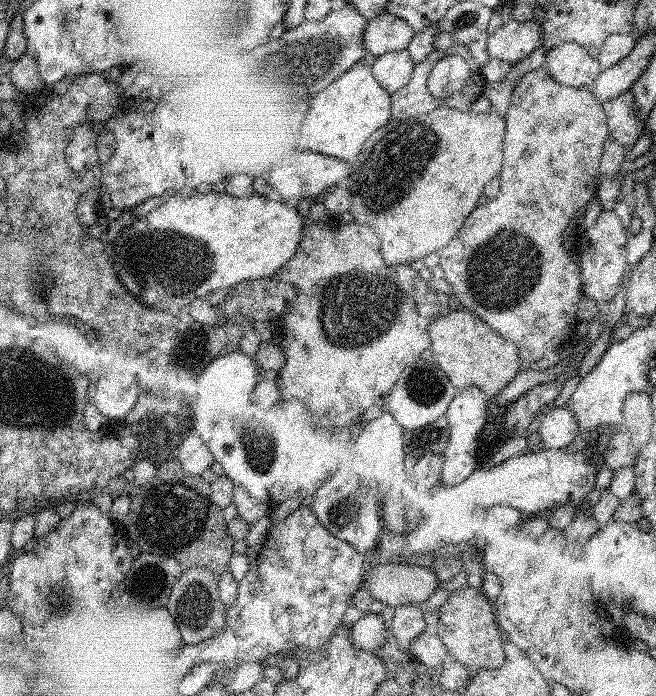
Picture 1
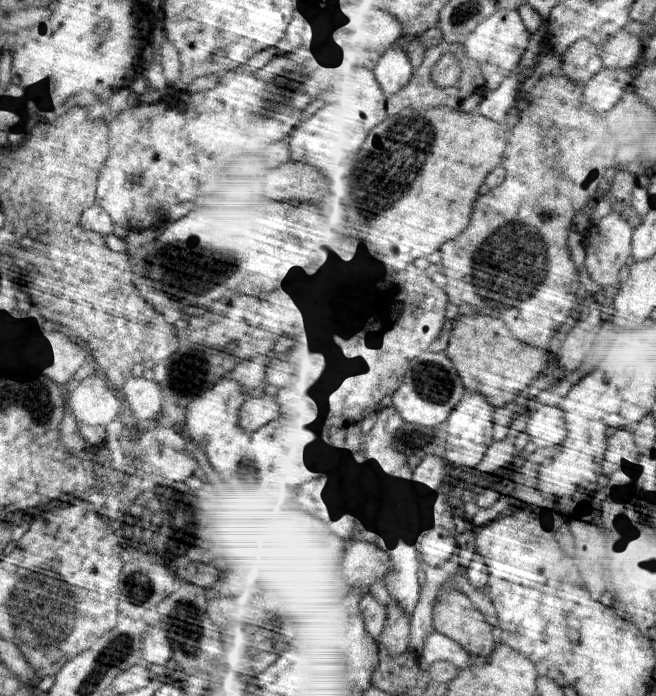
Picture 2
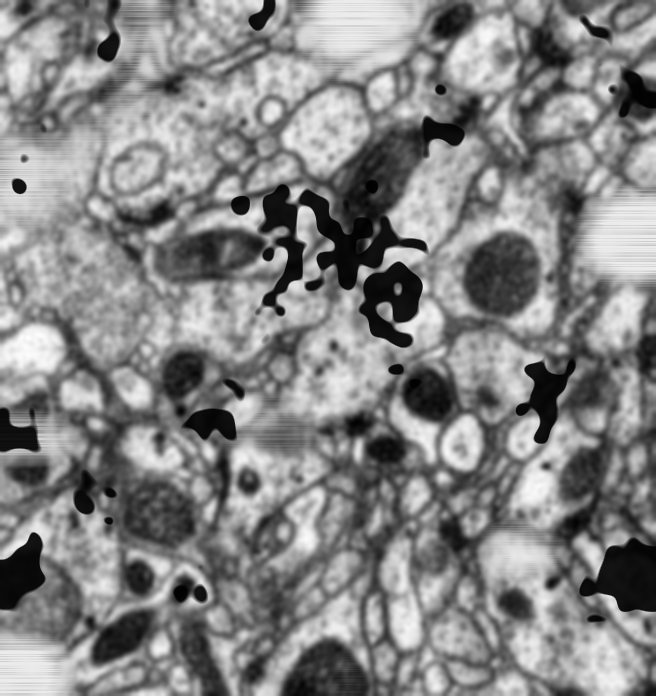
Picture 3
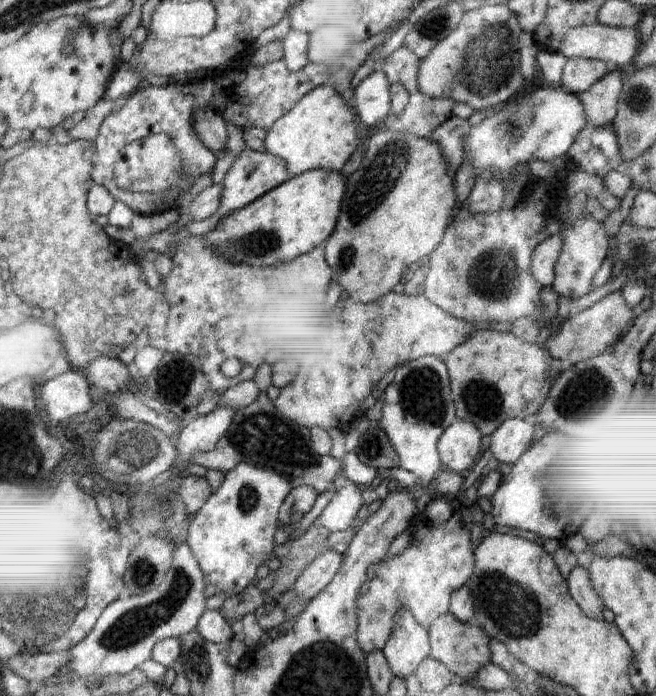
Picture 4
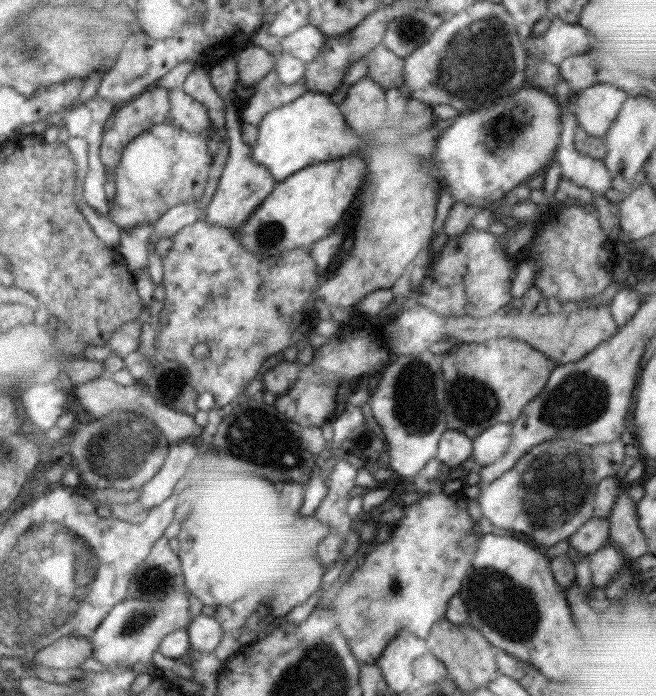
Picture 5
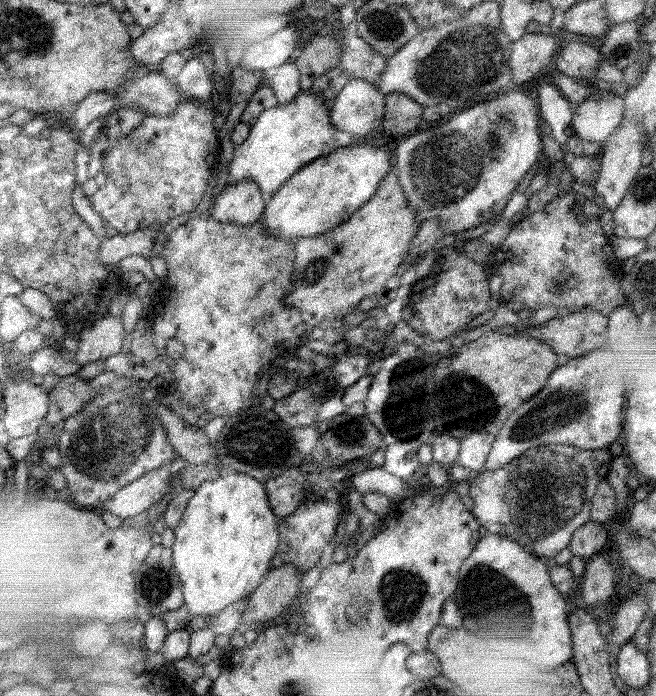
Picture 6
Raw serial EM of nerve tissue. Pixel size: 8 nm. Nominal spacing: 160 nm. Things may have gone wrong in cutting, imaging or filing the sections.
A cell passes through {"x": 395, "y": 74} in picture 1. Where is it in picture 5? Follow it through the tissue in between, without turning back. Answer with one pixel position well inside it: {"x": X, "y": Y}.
{"x": 364, "y": 106}

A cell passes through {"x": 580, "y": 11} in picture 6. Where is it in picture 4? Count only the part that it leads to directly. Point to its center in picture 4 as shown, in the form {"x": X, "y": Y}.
{"x": 619, "y": 14}

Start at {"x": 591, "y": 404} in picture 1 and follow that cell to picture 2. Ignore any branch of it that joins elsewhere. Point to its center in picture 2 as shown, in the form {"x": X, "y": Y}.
{"x": 622, "y": 390}

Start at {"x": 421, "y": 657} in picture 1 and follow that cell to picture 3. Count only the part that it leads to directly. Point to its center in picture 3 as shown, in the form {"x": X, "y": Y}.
{"x": 462, "y": 674}

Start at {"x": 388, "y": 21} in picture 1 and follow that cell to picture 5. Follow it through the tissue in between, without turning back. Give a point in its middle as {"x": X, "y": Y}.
{"x": 306, "y": 44}

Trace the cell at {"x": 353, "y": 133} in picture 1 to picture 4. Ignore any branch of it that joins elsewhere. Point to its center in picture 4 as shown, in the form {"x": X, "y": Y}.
{"x": 321, "y": 132}

